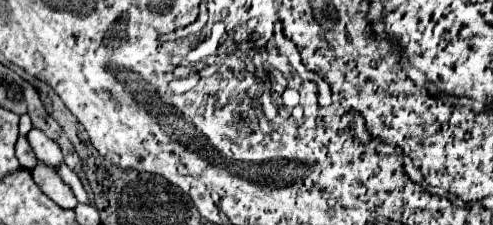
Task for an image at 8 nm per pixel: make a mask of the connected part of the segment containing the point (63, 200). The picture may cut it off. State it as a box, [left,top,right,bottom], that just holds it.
[32,164,78,208]

